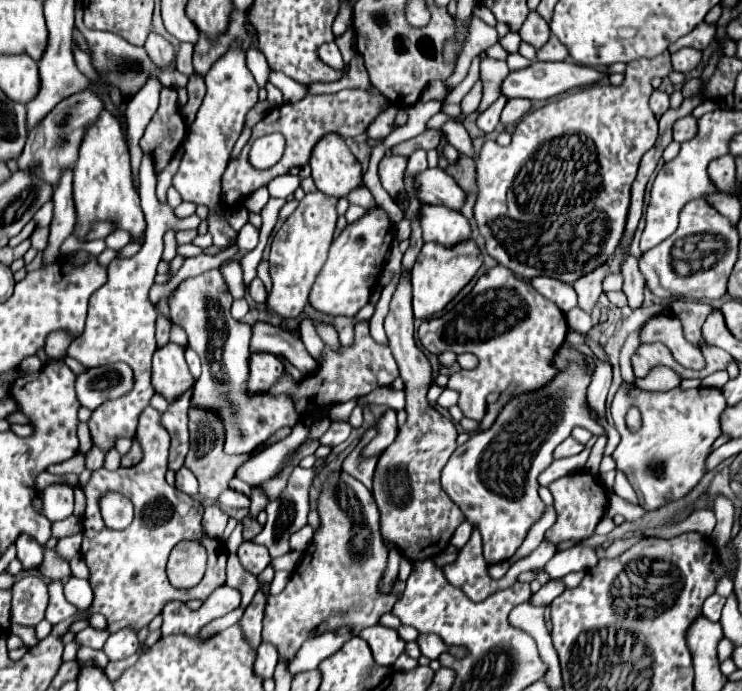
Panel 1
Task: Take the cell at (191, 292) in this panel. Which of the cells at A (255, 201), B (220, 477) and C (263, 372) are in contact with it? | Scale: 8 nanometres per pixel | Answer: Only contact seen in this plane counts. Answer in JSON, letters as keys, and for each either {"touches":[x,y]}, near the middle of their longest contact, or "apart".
{"A":"apart","B":{"touches":[223,428]},"C":{"touches":[248,379]}}

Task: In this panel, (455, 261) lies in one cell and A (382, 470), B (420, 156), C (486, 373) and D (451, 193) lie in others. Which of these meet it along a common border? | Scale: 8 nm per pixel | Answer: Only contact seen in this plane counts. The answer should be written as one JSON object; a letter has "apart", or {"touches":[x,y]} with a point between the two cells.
{"A":{"touches":[411,297]},"B":"apart","C":{"touches":[431,316]},"D":"apart"}

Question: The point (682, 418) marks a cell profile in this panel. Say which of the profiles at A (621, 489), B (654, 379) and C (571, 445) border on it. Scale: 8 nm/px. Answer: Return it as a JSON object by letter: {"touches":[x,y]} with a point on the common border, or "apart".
{"A":{"touches":[630,484]},"B":{"touches":[656,391]},"C":"apart"}

